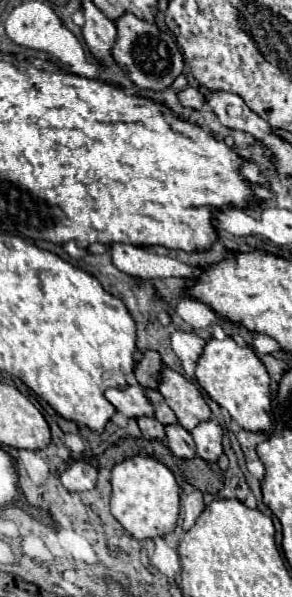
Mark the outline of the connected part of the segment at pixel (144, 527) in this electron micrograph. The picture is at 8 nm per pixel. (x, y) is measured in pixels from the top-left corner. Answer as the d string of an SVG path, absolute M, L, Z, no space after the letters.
M132 456L124 462L118 462L112 468L112 498L110 512L112 516L130 532L134 538L156 538L166 536L174 530L178 520L180 506L180 486L174 474L152 456Z

